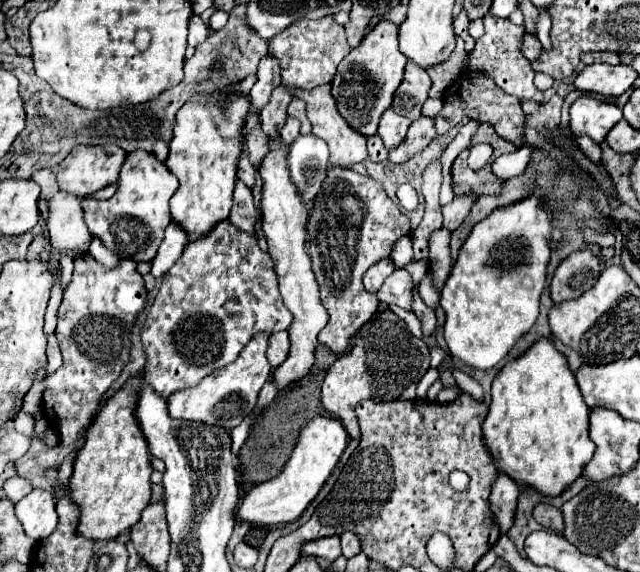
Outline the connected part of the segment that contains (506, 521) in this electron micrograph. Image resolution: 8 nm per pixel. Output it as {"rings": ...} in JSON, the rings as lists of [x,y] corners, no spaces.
{"rings":[[[499,473],[499,479],[495,479],[491,497],[489,497],[489,509],[493,513],[495,523],[499,525],[501,533],[507,533],[511,525],[515,523],[515,511],[517,511],[517,497],[519,487],[513,479]]]}

